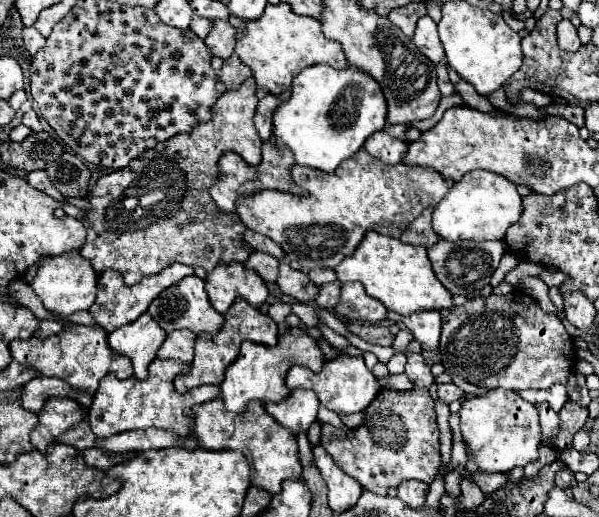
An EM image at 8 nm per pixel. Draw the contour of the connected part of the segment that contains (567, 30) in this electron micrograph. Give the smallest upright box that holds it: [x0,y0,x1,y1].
[558,19,582,53]

